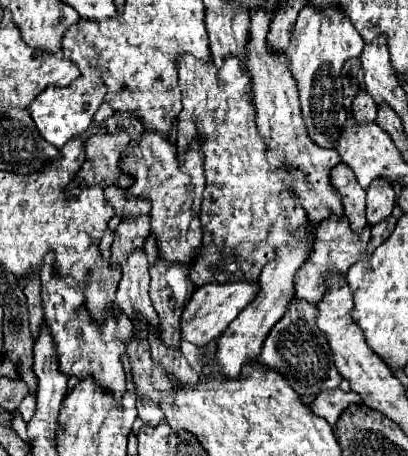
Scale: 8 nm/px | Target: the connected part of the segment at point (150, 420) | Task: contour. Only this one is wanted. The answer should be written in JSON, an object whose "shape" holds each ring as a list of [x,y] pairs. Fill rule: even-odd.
{"shape":[[[137,400],[137,410],[139,410],[139,418],[143,424],[149,424],[149,426],[155,426],[159,424],[165,416],[161,412],[161,408],[149,400]]]}

